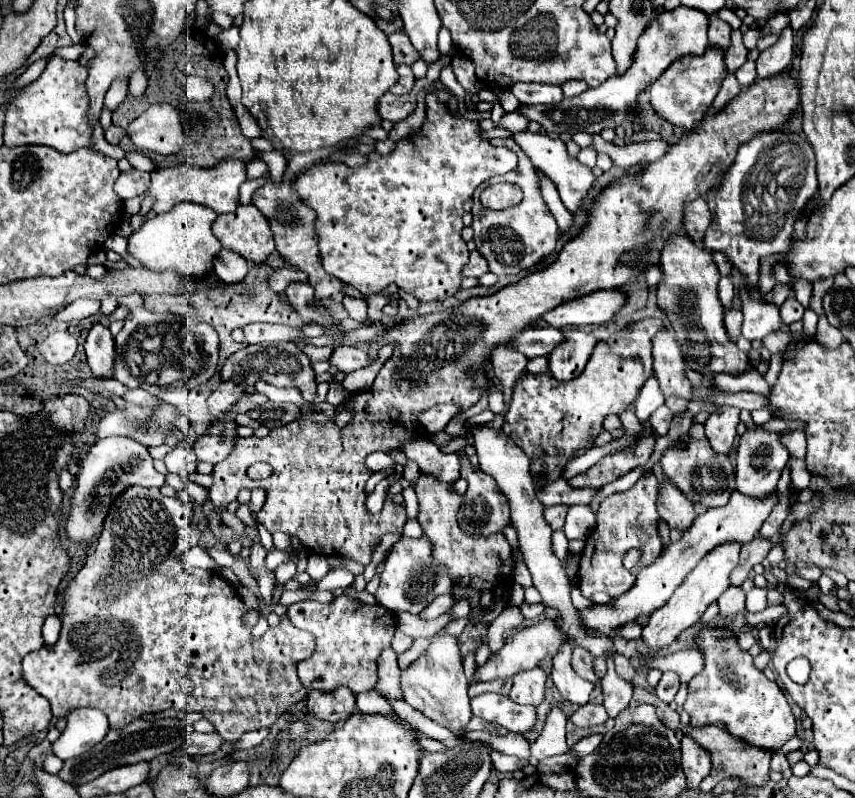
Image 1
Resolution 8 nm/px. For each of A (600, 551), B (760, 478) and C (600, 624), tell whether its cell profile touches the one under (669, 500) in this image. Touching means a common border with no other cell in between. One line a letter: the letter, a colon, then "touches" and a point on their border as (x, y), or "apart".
A: touches (656, 500)
B: apart
C: touches (691, 523)

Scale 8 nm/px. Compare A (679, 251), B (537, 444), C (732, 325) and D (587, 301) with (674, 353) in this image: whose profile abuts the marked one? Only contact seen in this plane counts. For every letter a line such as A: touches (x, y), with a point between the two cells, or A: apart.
A: touches (679, 345)
B: touches (651, 349)
C: apart
D: apart

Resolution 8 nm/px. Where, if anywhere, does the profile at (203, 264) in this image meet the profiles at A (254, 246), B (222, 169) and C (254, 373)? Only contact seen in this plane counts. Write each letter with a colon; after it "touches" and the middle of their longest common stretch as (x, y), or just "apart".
A: touches (213, 231)
B: touches (187, 201)
C: apart

